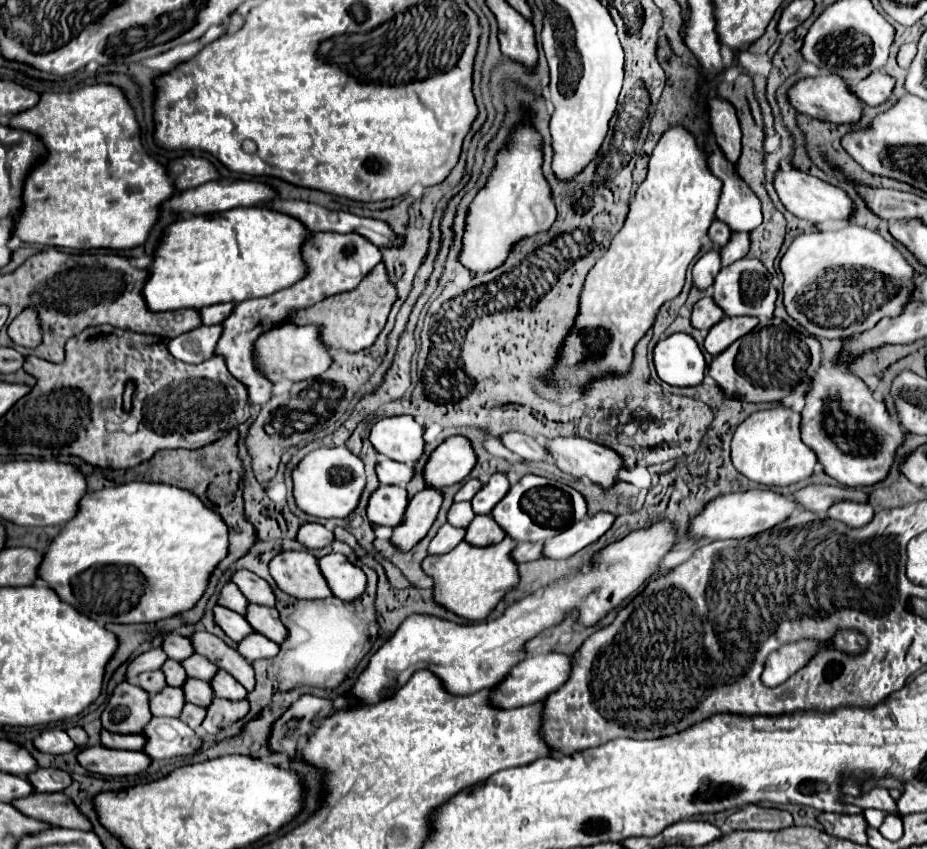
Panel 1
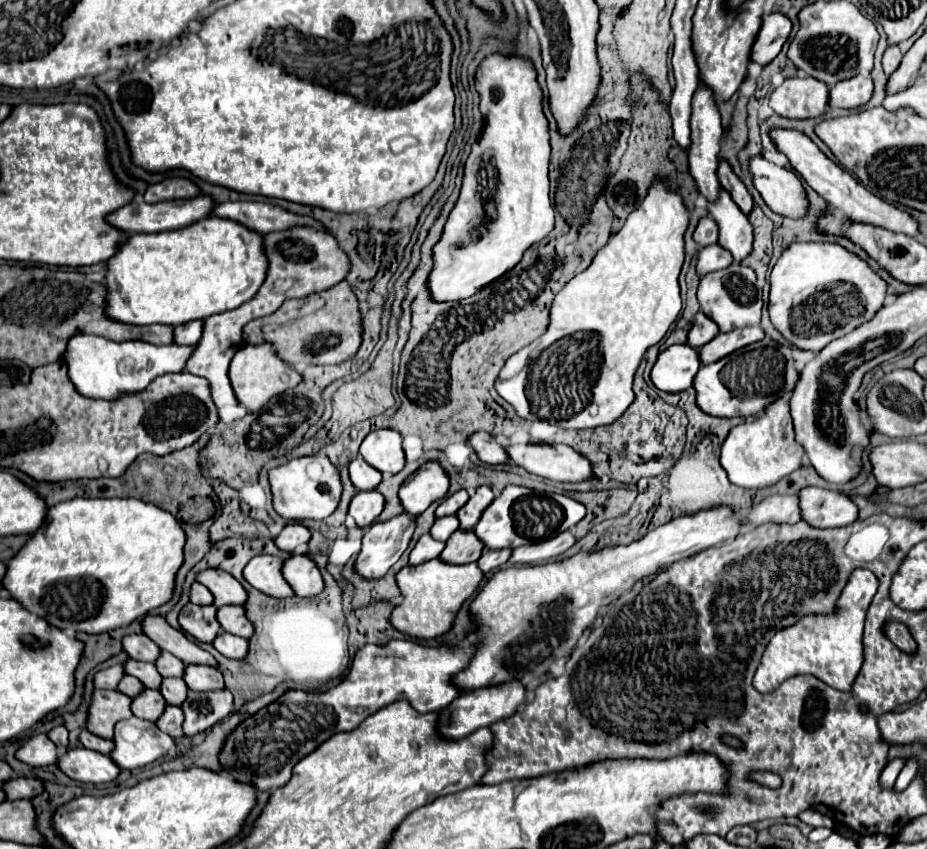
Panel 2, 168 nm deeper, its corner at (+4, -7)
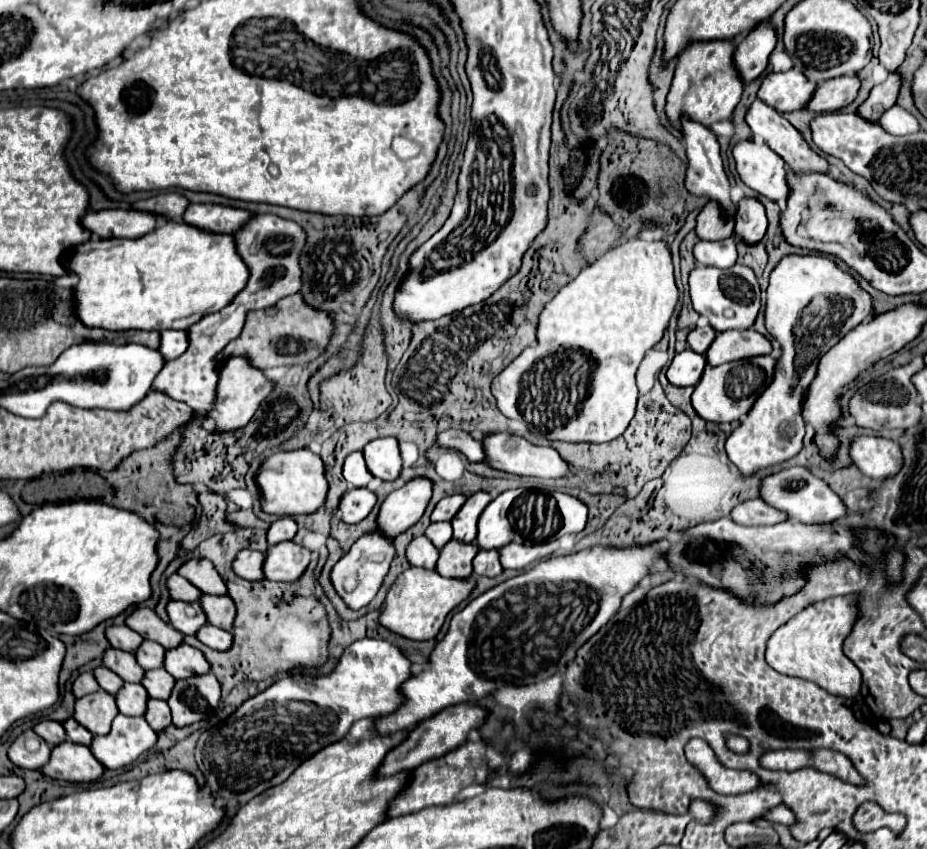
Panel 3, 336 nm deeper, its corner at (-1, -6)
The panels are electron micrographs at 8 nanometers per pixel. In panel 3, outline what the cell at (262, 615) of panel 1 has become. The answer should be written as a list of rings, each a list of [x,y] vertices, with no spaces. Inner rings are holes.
[[[202,594],[200,606],[206,614],[206,620],[212,622],[214,626],[222,630],[230,630],[236,614],[236,606],[230,596],[212,596],[212,594]]]

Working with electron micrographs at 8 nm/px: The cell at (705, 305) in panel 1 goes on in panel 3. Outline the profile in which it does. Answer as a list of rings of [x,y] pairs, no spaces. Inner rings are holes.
[[[704,326],[704,328],[694,328],[690,334],[688,334],[688,346],[690,350],[698,352],[698,354],[704,354],[708,350],[708,346],[712,344],[716,332],[710,328],[710,326]]]

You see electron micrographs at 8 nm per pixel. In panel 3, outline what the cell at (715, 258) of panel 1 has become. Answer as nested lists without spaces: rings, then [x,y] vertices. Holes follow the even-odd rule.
[[[726,238],[718,242],[704,242],[700,240],[694,246],[694,256],[702,266],[716,266],[716,268],[730,268],[736,262],[736,240]]]

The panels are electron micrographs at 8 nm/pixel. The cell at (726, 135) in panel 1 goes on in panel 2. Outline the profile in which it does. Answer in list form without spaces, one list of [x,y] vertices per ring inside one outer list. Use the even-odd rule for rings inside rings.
[[[725,159],[719,161],[719,171],[717,171],[717,175],[719,175],[721,187],[731,195],[731,199],[739,205],[739,209],[741,209],[743,213],[749,213],[751,207],[753,207],[753,199],[751,199],[749,191],[745,189],[745,185],[741,183],[741,179],[735,175],[735,171],[731,169],[731,165],[729,165]]]

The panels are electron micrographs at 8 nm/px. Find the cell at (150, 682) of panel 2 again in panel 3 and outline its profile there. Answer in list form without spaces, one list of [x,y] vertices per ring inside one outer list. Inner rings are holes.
[[[108,648],[102,656],[102,664],[118,674],[124,682],[140,682],[144,670],[134,662],[132,652],[122,652],[116,648]]]

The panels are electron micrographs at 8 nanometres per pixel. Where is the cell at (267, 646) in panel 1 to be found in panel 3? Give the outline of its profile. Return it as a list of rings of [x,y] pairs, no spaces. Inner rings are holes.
[[[204,624],[204,626],[196,632],[196,638],[198,638],[202,644],[206,644],[206,646],[210,646],[210,648],[214,648],[214,650],[228,650],[228,646],[230,646],[230,642],[232,642],[232,634],[230,634],[230,632],[218,630],[218,628],[212,626],[212,624]]]

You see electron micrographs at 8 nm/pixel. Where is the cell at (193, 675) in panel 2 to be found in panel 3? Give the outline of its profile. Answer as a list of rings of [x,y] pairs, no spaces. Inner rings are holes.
[[[180,644],[172,650],[166,650],[164,668],[176,680],[182,680],[182,678],[190,678],[194,674],[206,674],[210,670],[210,664],[206,662],[206,658],[200,650],[188,646],[188,644]]]

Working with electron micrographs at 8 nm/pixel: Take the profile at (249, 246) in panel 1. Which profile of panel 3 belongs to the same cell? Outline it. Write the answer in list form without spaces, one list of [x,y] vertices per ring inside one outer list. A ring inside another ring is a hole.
[[[158,222],[158,226],[152,232],[144,234],[142,238],[136,238],[136,240],[126,240],[126,238],[88,240],[84,244],[74,246],[72,254],[64,262],[64,268],[78,276],[78,284],[74,286],[74,304],[76,304],[74,312],[78,314],[76,318],[80,318],[80,322],[84,326],[104,328],[104,330],[112,330],[112,332],[118,332],[118,330],[156,330],[156,332],[160,332],[160,330],[168,330],[168,328],[186,330],[188,326],[198,322],[202,316],[218,312],[222,306],[226,306],[226,302],[230,302],[230,298],[234,298],[234,294],[238,294],[238,290],[242,290],[242,286],[246,286],[246,278],[248,278],[246,264],[242,262],[242,258],[238,258],[234,238],[230,234],[208,234],[194,226],[188,226],[184,222]]]

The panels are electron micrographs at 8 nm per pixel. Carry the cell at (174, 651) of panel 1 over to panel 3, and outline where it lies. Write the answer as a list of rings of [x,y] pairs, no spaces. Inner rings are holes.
[[[108,626],[104,634],[106,634],[112,648],[120,648],[126,652],[134,652],[142,644],[140,634],[130,630],[128,626]]]

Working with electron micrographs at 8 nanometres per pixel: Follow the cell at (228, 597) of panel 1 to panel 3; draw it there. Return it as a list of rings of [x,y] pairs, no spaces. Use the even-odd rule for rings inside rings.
[[[172,574],[168,580],[166,580],[166,586],[168,586],[168,592],[170,592],[170,598],[172,600],[184,600],[184,602],[196,602],[202,592],[196,590],[196,586],[192,586],[186,578],[178,576],[178,574]]]

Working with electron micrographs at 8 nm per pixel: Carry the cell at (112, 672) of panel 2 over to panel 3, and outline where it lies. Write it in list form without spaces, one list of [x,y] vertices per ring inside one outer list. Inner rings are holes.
[[[90,672],[80,674],[74,682],[72,682],[72,694],[74,698],[82,698],[86,694],[92,694],[98,690],[98,682],[94,682],[94,676]]]

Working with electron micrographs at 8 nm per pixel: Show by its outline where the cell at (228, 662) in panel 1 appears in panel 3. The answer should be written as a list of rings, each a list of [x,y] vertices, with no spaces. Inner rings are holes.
[[[146,606],[134,608],[134,612],[126,618],[126,626],[130,626],[134,632],[138,632],[142,638],[150,638],[164,648],[174,648],[182,642],[182,634],[174,630],[170,624],[162,622],[154,610]]]

